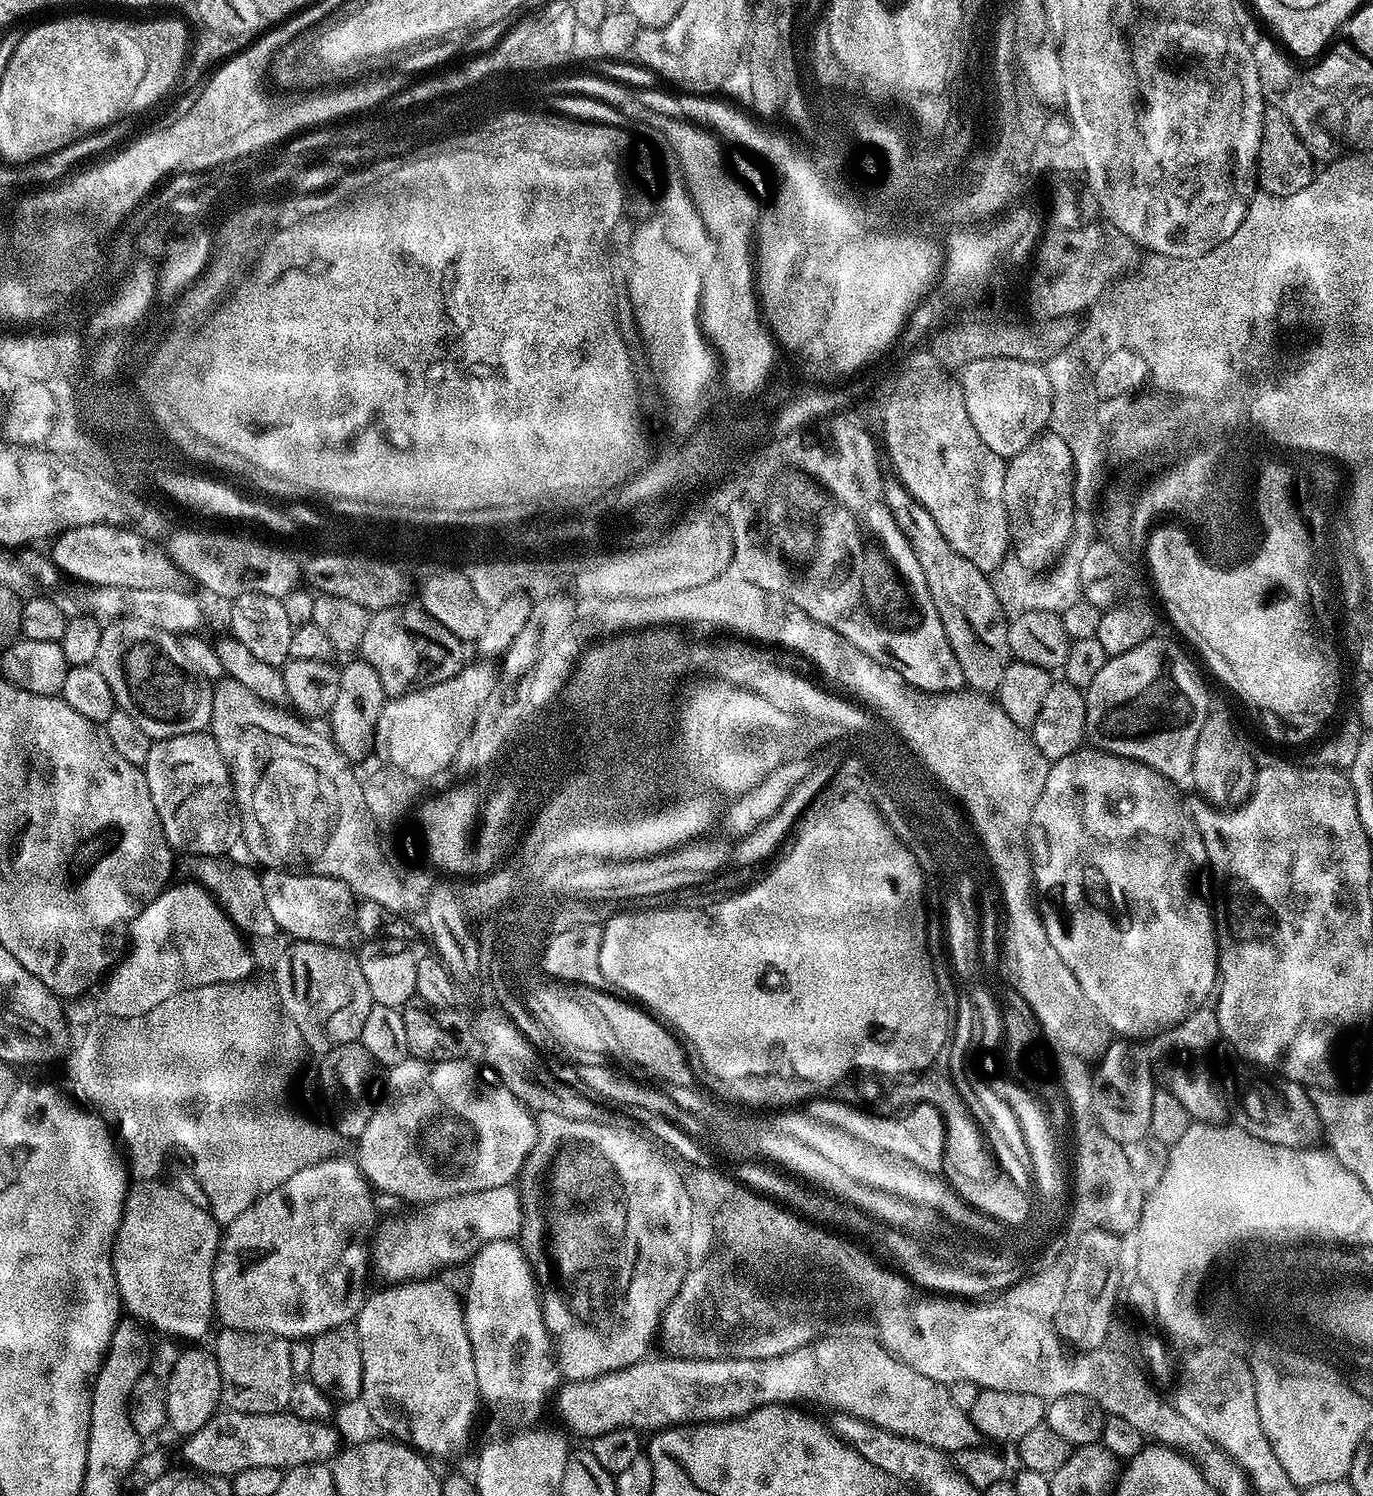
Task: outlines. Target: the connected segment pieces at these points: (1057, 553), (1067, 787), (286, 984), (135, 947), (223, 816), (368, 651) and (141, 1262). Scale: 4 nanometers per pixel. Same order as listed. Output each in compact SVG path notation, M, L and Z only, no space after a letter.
M1042 434L1026 446L1017 456L1007 461L1004 469L1004 509L1008 515L1010 548L1027 569L1044 574L1053 567L1063 554L1072 530L1072 488L1076 471L1072 465L1070 446L1055 434Z
M1082 746L1074 754L1066 754L1066 758L1051 761L1046 774L1046 786L1042 786L1042 798L1038 798L1034 814L1030 814L1028 854L1032 856L1032 883L1038 893L1038 907L1044 919L1046 934L1054 950L1058 950L1062 962L1066 962L1074 978L1078 978L1078 986L1082 986L1082 994L1086 994L1093 1012L1105 1019L1113 1033L1124 1038L1152 1038L1166 1028L1173 1028L1195 1008L1205 1007L1218 984L1214 916L1209 905L1207 908L1192 889L1196 871L1205 867L1206 850L1202 846L1196 823L1188 815L1185 801L1180 801L1176 792L1179 792L1177 785L1142 762L1102 752L1099 748Z
M297 940L289 945L289 948L276 960L274 987L280 995L280 1004L284 1008L284 1013L291 1018L294 1026L298 1026L304 1039L305 1049L312 1051L313 1048L317 1054L323 1054L334 1046L359 1040L362 1026L366 1026L366 1018L370 1015L373 1005L370 986L366 986L366 977L362 974L359 955L347 948L322 946L318 942L305 940Z
M199 882L191 883L173 883L165 888L132 923L130 947L111 969L108 985L107 980L103 985L103 1011L107 1015L138 1018L150 1014L154 1006L162 1006L174 994L200 986L239 984L251 977L248 975L256 960L244 933L208 888Z
M211 731L191 732L190 734L178 734L174 738L166 738L153 742L150 746L150 754L146 758L146 762L142 765L146 774L146 786L150 786L150 798L154 798L154 810L158 810L158 818L162 822L162 830L166 842L177 853L185 852L188 858L194 856L224 856L231 850L235 844L239 845L242 840L242 829L240 826L240 811L236 809L236 795L232 789L232 779L228 773L226 762L222 758L222 754L218 750L218 742L212 736Z
M397 606L384 608L368 617L366 634L362 636L359 655L382 678L385 697L402 696L417 683L424 672L424 663L429 660L428 672L433 681L448 680L458 675L466 666L464 660L465 641L459 640L446 626L432 620L419 606Z
M160 1178L142 1180L129 1187L116 1241L112 1243L114 1278L123 1311L131 1319L147 1326L153 1333L156 1331L164 1336L200 1342L208 1331L213 1331L216 1302L212 1275L216 1266L216 1252L220 1249L222 1228L203 1203L195 1204L186 1193L162 1181Z

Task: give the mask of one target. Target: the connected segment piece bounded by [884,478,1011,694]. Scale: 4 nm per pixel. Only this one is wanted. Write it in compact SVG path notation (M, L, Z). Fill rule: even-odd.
M894 478L885 481L884 501L890 506L898 528L910 543L914 558L922 568L931 601L934 602L947 640L962 668L967 687L978 694L994 694L1000 688L1011 652L1008 644L1008 617L996 599L991 579L950 547L934 518L905 490L900 481Z

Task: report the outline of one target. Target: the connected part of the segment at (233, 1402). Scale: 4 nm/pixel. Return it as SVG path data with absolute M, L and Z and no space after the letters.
M233 1328L217 1331L214 1355L222 1378L220 1399L233 1412L270 1414L283 1412L290 1402L294 1377L290 1366L291 1343L265 1332L239 1332Z

